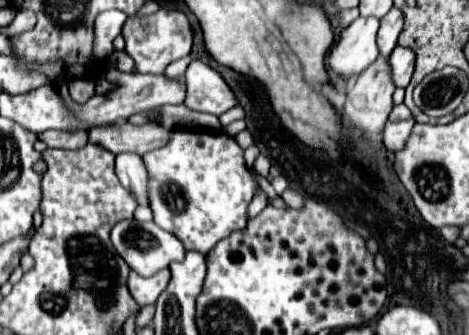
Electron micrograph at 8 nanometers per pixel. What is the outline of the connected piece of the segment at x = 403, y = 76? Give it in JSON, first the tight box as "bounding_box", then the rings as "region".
{"bounding_box":[389,45,415,87],"region":[[[397,45],[389,57],[391,71],[393,71],[393,81],[397,87],[407,87],[415,69],[415,51],[409,47]]]}

